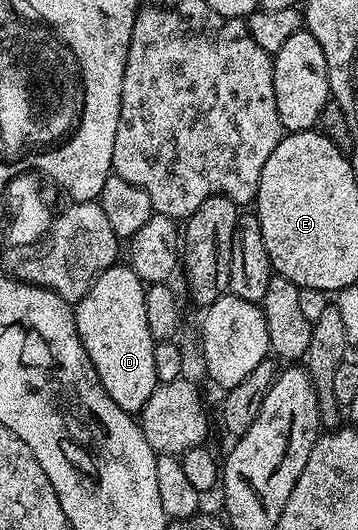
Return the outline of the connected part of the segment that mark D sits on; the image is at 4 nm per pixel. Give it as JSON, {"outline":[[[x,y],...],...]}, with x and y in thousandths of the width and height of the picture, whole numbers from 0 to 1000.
{"outline":[[[318,498],[299,504],[288,515],[260,526],[254,543],[232,558],[226,570],[212,572],[215,625],[221,642],[254,672],[254,687],[265,687],[265,702],[299,732],[299,747],[344,770],[344,777],[374,785],[391,783],[394,772],[422,755],[422,740],[444,725],[433,709],[433,657],[422,619],[411,619],[411,566],[405,564],[408,534],[397,532],[383,515],[358,498]]]}

